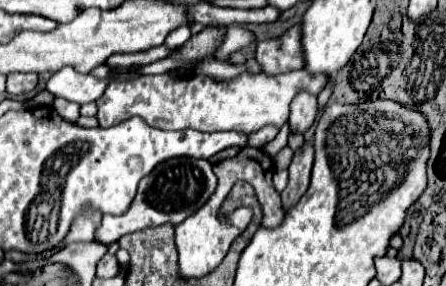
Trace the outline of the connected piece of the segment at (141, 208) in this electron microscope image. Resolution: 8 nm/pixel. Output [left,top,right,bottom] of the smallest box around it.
[95,157,217,243]

